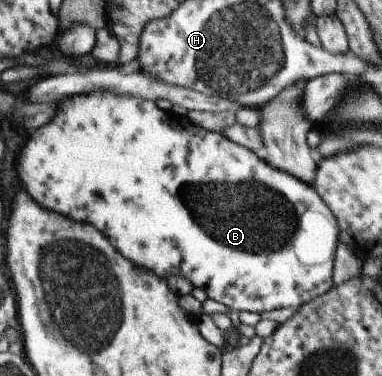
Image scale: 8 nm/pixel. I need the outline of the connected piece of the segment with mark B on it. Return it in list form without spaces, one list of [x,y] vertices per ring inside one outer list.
[[[92,93],[92,95],[76,95],[66,101],[62,101],[58,115],[48,125],[36,129],[30,135],[30,141],[20,153],[20,167],[18,175],[20,181],[24,179],[26,191],[36,197],[40,205],[46,209],[52,209],[56,213],[68,215],[72,211],[72,219],[84,221],[94,225],[100,233],[106,233],[110,241],[114,241],[114,247],[120,249],[120,253],[134,261],[136,265],[142,265],[160,277],[166,275],[184,276],[195,288],[206,291],[210,299],[214,299],[230,307],[234,311],[247,311],[261,314],[263,311],[274,311],[284,307],[300,307],[322,294],[332,287],[332,271],[334,267],[335,253],[338,249],[338,235],[340,228],[338,220],[316,189],[308,185],[306,181],[296,179],[294,175],[286,171],[278,171],[266,163],[264,157],[259,157],[244,145],[234,143],[232,139],[224,137],[221,133],[211,132],[189,121],[185,112],[160,111],[152,101],[142,101],[138,97],[118,97],[112,93]]]

